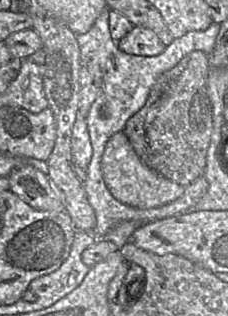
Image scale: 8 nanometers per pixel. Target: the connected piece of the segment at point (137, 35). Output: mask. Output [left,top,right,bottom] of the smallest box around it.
[117,26,166,56]

